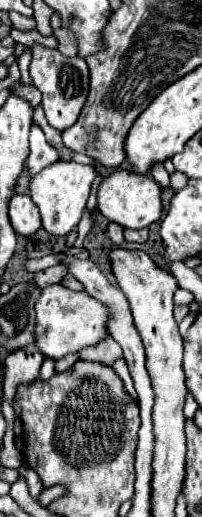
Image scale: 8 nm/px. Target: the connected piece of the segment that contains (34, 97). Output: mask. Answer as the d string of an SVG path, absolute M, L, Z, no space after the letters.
M19 86L17 88L17 94L23 96L25 100L29 100L31 106L37 106L41 102L41 92L35 86Z

